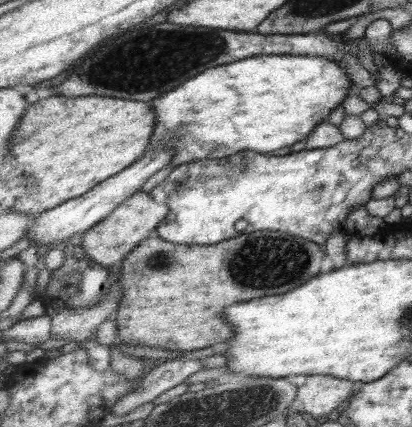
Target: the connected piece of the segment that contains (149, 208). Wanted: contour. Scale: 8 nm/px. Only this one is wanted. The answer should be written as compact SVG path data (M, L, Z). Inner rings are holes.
M141 191L133 193L126 201L118 203L110 215L82 234L82 250L94 263L102 267L119 265L126 254L134 249L134 245L148 238L150 232L154 231L160 221L166 217L166 213L166 206L155 203L148 193Z

